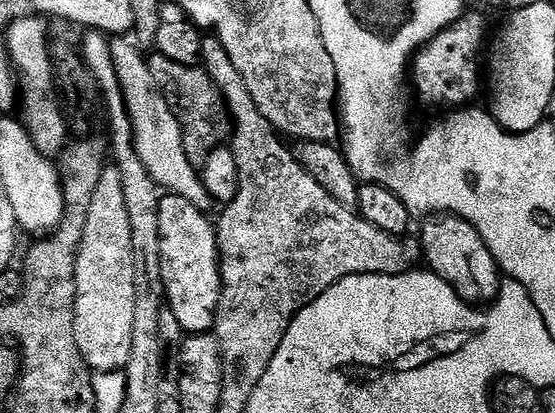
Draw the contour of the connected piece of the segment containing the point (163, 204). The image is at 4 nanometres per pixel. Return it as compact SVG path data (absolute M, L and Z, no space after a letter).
M162 195L159 202L159 258L163 258L163 286L165 287L165 298L167 307L171 310L171 314L175 314L175 319L179 322L179 326L183 326L186 334L209 334L217 327L217 307L221 301L221 261L217 251L217 229L214 221L205 217L206 213L202 209L195 207L191 202L187 202L187 198L179 198L178 196Z

